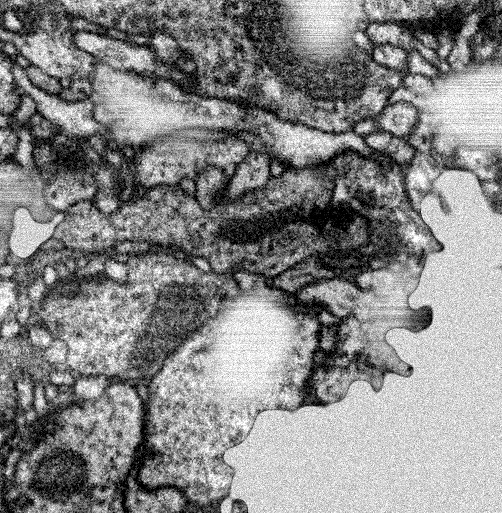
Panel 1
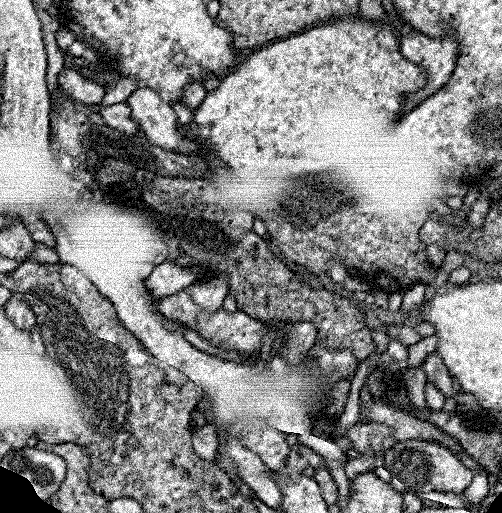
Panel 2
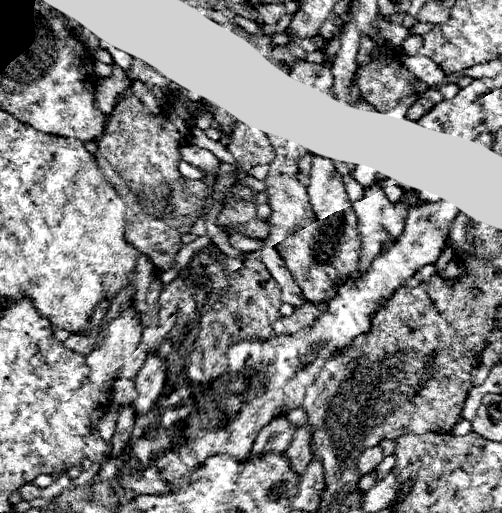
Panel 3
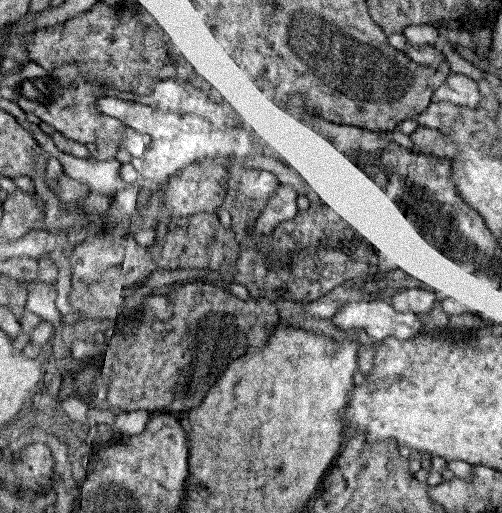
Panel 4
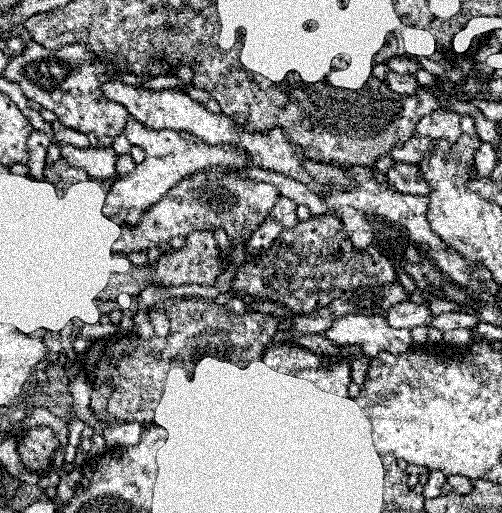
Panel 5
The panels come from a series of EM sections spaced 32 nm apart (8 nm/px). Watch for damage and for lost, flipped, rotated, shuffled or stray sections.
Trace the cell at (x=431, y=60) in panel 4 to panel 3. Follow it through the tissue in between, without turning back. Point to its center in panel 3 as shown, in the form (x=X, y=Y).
(x=371, y=457)

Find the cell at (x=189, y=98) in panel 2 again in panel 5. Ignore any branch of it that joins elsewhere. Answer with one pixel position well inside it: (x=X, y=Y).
(x=360, y=365)

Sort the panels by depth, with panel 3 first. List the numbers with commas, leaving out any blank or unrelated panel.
3, 5, 4, 1, 2

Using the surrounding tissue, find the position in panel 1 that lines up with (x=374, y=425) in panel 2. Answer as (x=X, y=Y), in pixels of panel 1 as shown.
(x=0, y=160)

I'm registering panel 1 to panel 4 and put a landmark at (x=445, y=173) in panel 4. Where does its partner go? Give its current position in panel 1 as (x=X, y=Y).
(x=395, y=178)

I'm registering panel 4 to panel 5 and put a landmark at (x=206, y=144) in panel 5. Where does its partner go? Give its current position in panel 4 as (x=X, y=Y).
(x=210, y=129)

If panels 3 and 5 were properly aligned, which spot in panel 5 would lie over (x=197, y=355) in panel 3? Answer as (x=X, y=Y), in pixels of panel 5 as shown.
(x=375, y=280)

